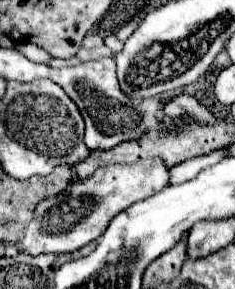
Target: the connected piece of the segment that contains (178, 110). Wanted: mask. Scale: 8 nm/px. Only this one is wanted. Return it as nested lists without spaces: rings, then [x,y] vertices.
[[[176,95],[170,103],[164,105],[164,113],[172,119],[180,119],[180,117],[192,117],[196,123],[200,121],[202,125],[208,125],[208,123],[216,123],[216,117],[214,113],[204,107],[200,101],[196,101],[194,97],[190,95]]]

